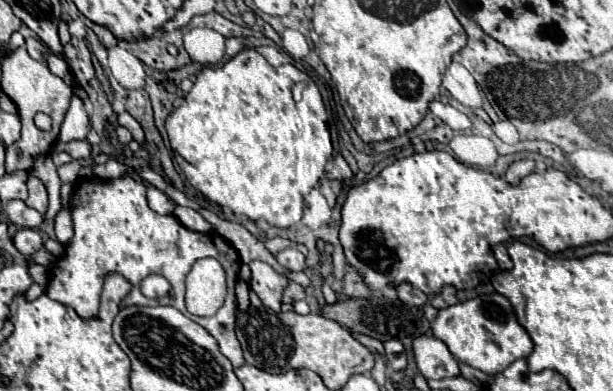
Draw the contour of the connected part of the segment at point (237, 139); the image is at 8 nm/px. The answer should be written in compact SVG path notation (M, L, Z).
M242 49L238 55L234 55L222 67L204 67L198 73L192 91L184 97L184 103L168 115L166 131L168 131L168 137L170 137L172 151L180 157L180 159L176 159L180 169L184 171L190 185L196 191L200 191L206 199L218 203L220 207L230 207L236 215L246 215L252 221L264 219L268 225L274 225L274 227L290 227L290 225L294 225L302 219L304 193L318 187L318 181L324 175L324 165L332 157L332 141L330 141L330 131L328 123L326 123L328 119L329 114L324 107L323 98L320 97L320 91L318 91L316 83L306 73L298 71L294 65L272 67L260 53L256 53L256 49Z

